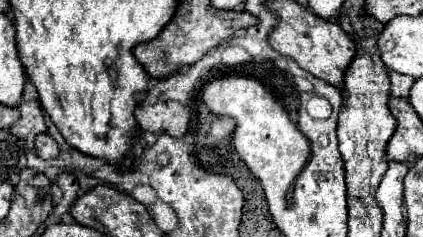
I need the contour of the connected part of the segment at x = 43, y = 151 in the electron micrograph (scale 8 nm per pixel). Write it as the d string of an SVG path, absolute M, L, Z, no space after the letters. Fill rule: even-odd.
M38 134L38 136L36 136L36 154L38 154L40 158L44 158L44 160L48 160L48 158L58 158L60 150L58 150L56 140L54 140L52 136L48 136L48 134Z

